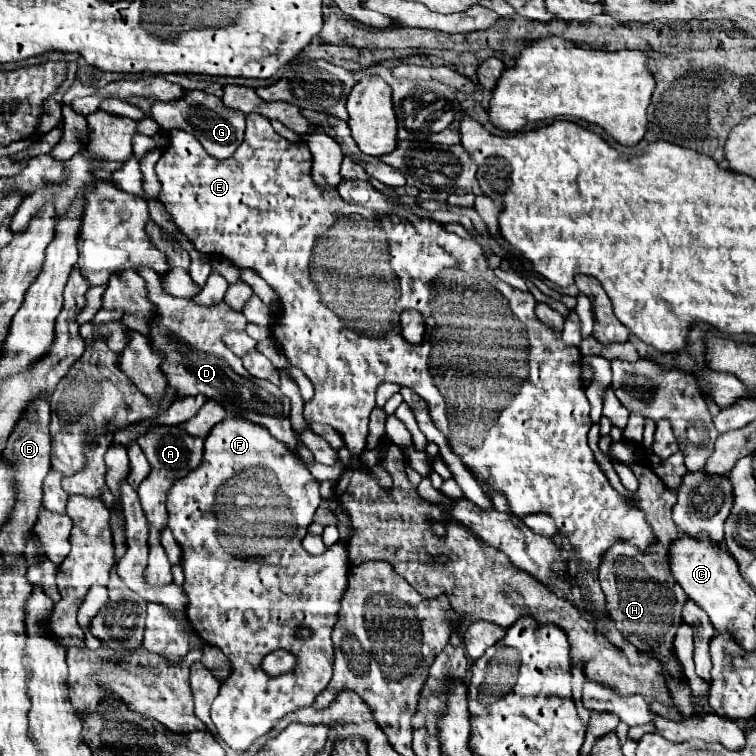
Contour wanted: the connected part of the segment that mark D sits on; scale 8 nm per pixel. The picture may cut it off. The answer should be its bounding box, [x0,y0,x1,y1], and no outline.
[138,269,298,457]

